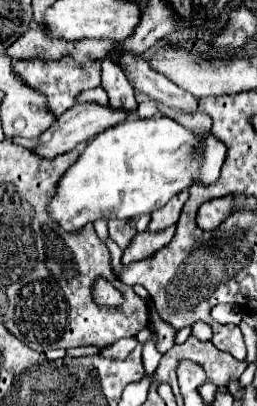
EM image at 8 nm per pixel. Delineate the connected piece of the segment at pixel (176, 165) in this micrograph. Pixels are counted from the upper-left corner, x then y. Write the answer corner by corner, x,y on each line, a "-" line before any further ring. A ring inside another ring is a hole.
148,118
148,120
126,120
114,128
100,132
96,138
88,142
88,146
80,152
78,160
66,170
66,174
58,180
56,194
48,202
50,218
68,234
80,232
88,222
94,224
96,220
132,220
142,214
150,214
160,210
172,196
180,190
190,188
196,180
202,182
216,182
222,162
226,156
226,148
216,138
206,134
204,138
196,138
184,126
170,118
-
204,144
204,156
198,154
198,146

